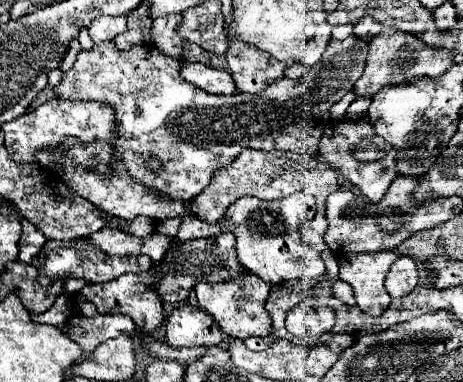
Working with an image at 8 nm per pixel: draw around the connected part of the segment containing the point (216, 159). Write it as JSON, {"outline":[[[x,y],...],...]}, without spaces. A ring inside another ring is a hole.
{"outline":[[[352,24],[334,26],[332,38],[328,42],[328,48],[326,48],[322,60],[312,68],[306,66],[307,71],[304,78],[300,78],[298,82],[290,80],[290,78],[276,80],[276,82],[268,84],[268,88],[260,96],[248,96],[242,92],[236,92],[232,96],[208,94],[208,92],[192,86],[190,82],[186,82],[184,78],[180,78],[180,72],[178,72],[180,60],[158,52],[158,48],[152,44],[148,44],[148,46],[140,44],[128,52],[118,52],[112,42],[104,42],[104,44],[94,46],[92,50],[82,50],[78,54],[78,60],[74,62],[74,66],[68,72],[64,72],[60,84],[54,86],[54,98],[72,100],[72,102],[78,102],[78,100],[100,102],[100,104],[110,106],[116,116],[114,124],[116,124],[118,138],[116,138],[116,142],[110,142],[110,144],[100,142],[100,140],[96,140],[92,144],[84,144],[76,138],[68,138],[68,140],[64,140],[64,144],[54,148],[52,152],[48,152],[48,150],[36,152],[34,158],[42,170],[52,172],[54,176],[60,176],[60,172],[64,170],[62,160],[70,158],[84,168],[96,169],[104,178],[110,176],[110,164],[120,160],[126,166],[126,172],[138,184],[150,188],[154,194],[168,196],[170,200],[188,202],[208,186],[212,172],[218,166],[230,164],[244,148],[260,148],[260,150],[276,148],[276,150],[292,150],[292,152],[316,156],[318,148],[298,148],[300,146],[298,142],[302,142],[302,134],[306,134],[304,128],[314,128],[318,120],[328,120],[330,106],[354,88],[356,80],[362,76],[364,66],[366,66],[368,44],[364,40],[360,40],[358,36],[354,36],[352,30],[354,30]],[[148,156],[160,156],[160,160],[164,160],[164,172],[148,172],[144,168]]]}

